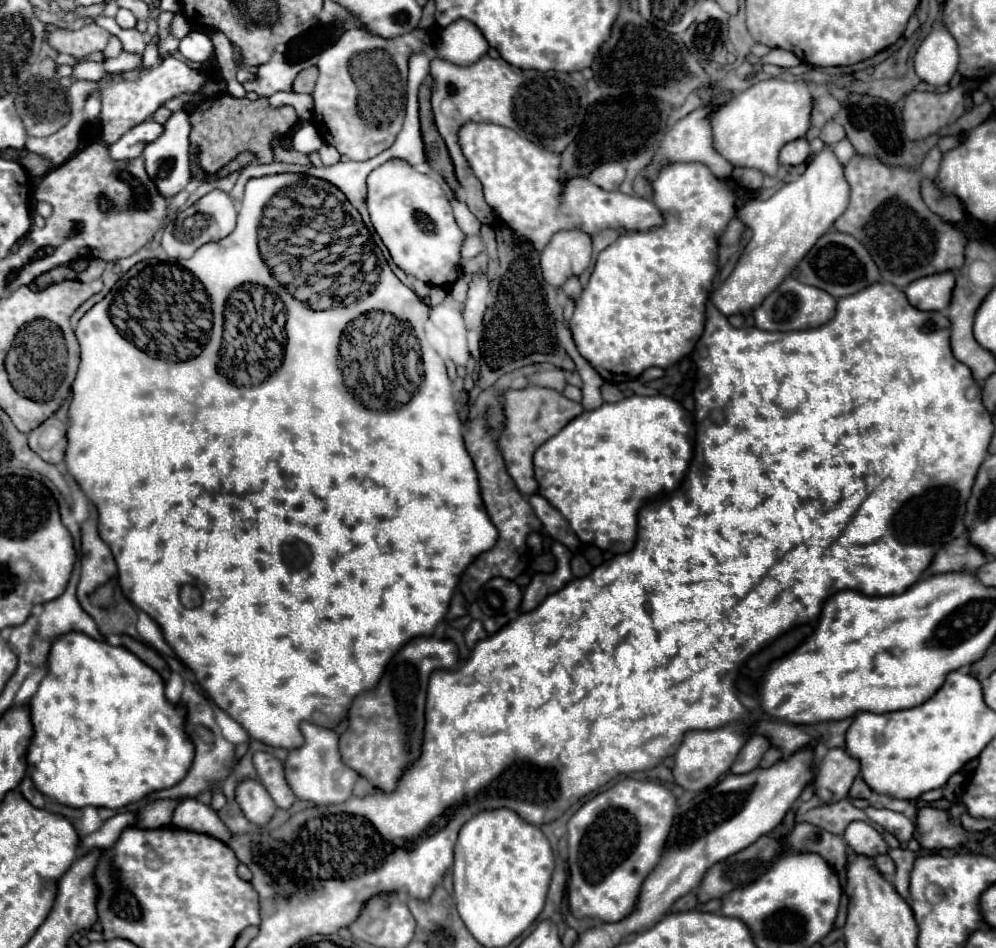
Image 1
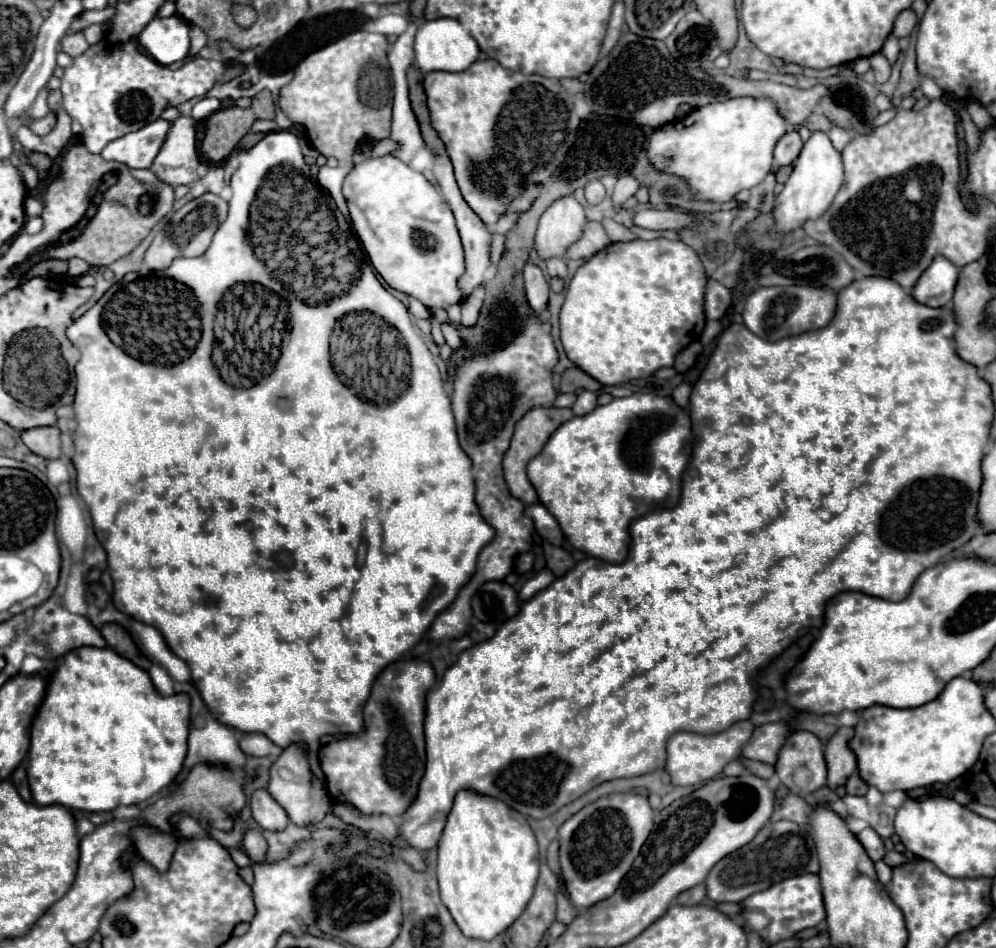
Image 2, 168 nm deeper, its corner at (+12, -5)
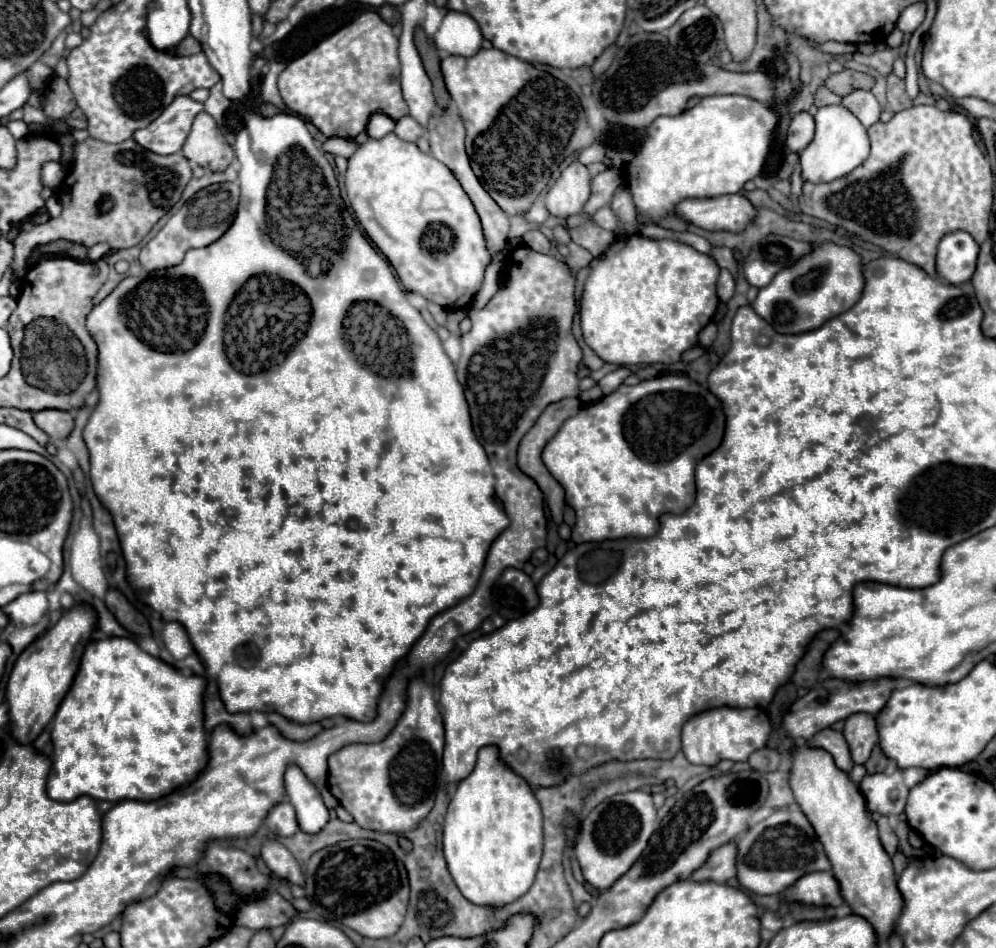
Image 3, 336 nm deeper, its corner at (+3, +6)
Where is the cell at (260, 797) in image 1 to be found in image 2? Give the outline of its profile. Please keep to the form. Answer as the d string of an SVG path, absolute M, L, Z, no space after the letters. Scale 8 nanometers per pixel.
M247 829L245 837L243 837L243 845L245 845L245 849L247 849L247 855L251 857L251 863L263 861L267 843L265 843L265 837L261 835L261 831L257 831L257 829Z

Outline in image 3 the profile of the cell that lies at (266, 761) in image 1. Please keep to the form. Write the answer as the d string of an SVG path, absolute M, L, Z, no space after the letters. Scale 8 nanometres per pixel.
M280 802L276 804L268 818L264 820L264 824L276 834L276 836L294 836L298 830L298 822L296 822L296 814L290 802Z

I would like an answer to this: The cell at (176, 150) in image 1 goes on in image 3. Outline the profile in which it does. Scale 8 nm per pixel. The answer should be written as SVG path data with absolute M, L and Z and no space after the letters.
M200 112L194 118L194 124L182 148L182 154L190 162L196 162L202 168L212 172L226 170L234 160L234 148L224 140L216 120L206 112Z

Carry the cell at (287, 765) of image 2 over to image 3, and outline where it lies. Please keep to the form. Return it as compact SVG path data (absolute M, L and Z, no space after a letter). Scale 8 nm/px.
M290 766L286 770L284 782L286 782L286 798L296 810L300 830L306 834L318 834L330 820L328 808L324 806L318 788L296 766Z

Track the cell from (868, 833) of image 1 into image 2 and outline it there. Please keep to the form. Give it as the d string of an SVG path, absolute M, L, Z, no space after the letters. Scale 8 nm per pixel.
M863 829L861 833L857 833L857 839L859 839L859 843L865 847L867 855L869 855L873 861L883 859L883 855L885 855L885 847L883 847L881 837L879 837L873 829Z

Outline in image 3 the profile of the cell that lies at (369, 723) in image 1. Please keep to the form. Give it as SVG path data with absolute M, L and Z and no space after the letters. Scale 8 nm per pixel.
M414 678L408 684L408 706L396 728L376 744L348 744L330 756L328 788L340 806L352 814L354 822L364 830L376 832L410 832L422 824L434 806L436 792L442 774L442 750L444 750L444 724L436 708L432 688Z

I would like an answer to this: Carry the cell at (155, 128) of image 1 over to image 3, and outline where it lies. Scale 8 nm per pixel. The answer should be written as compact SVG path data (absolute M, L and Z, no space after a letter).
M176 96L174 102L146 128L134 132L134 140L156 154L176 154L190 134L192 120L204 110L202 102L190 96Z

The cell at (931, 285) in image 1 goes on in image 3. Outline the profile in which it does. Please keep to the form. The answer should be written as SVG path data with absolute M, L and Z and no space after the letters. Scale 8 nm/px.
M950 232L948 236L944 236L944 240L940 240L938 244L936 258L940 278L954 286L970 280L976 270L978 250L980 246L976 244L976 240L972 240L972 236L968 236L968 232Z

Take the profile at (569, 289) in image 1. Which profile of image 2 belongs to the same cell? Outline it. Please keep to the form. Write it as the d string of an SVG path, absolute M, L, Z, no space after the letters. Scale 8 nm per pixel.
M549 259L547 271L549 271L549 277L559 277L559 279L567 277L567 267L565 267L563 259Z

